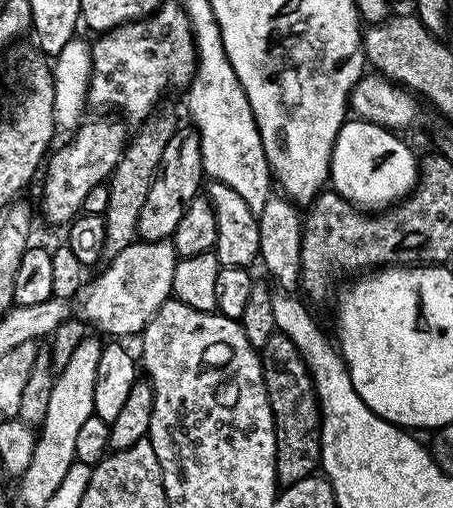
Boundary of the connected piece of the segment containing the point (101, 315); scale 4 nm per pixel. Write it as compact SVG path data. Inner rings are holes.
M136 240L123 247L119 255L108 258L105 270L97 278L88 282L80 298L80 316L95 330L110 333L110 338L125 339L140 334L145 325L163 307L163 303L173 297L175 267L179 258L173 250L172 240Z

